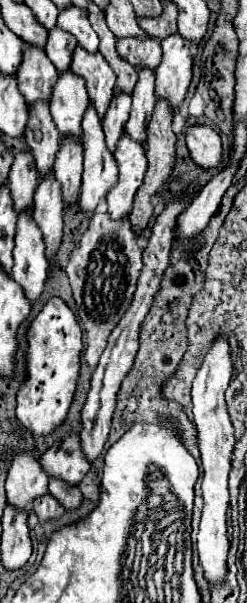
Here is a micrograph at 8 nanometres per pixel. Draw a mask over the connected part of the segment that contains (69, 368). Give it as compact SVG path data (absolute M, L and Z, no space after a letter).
M51 297L31 321L25 337L27 377L19 383L17 391L17 419L31 433L47 435L65 421L69 405L73 401L79 377L79 355L83 349L83 335L75 313L65 305L65 301L59 297Z

